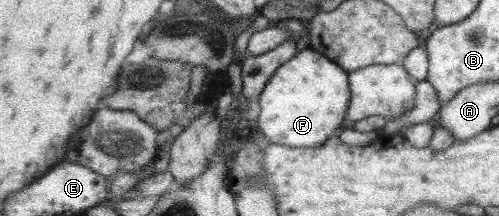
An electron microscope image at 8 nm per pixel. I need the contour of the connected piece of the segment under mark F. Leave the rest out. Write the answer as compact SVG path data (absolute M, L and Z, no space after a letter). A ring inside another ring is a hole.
M304 47L286 60L260 91L257 128L272 144L304 148L334 136L348 107L347 74L322 54Z

